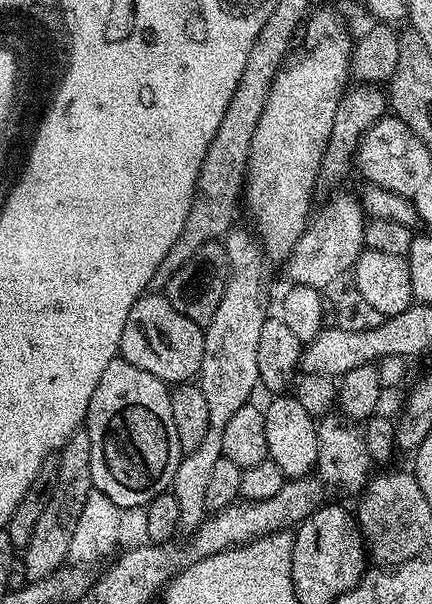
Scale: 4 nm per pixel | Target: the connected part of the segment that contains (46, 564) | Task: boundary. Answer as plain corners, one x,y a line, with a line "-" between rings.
81,429
73,433
62,445
56,460
56,484
47,492
42,517
34,525
34,533
23,544
22,558
26,565
26,577
45,579
50,573
69,562
70,541
74,538
74,529
78,526
78,517
86,509
86,497
94,490
90,477
90,433

